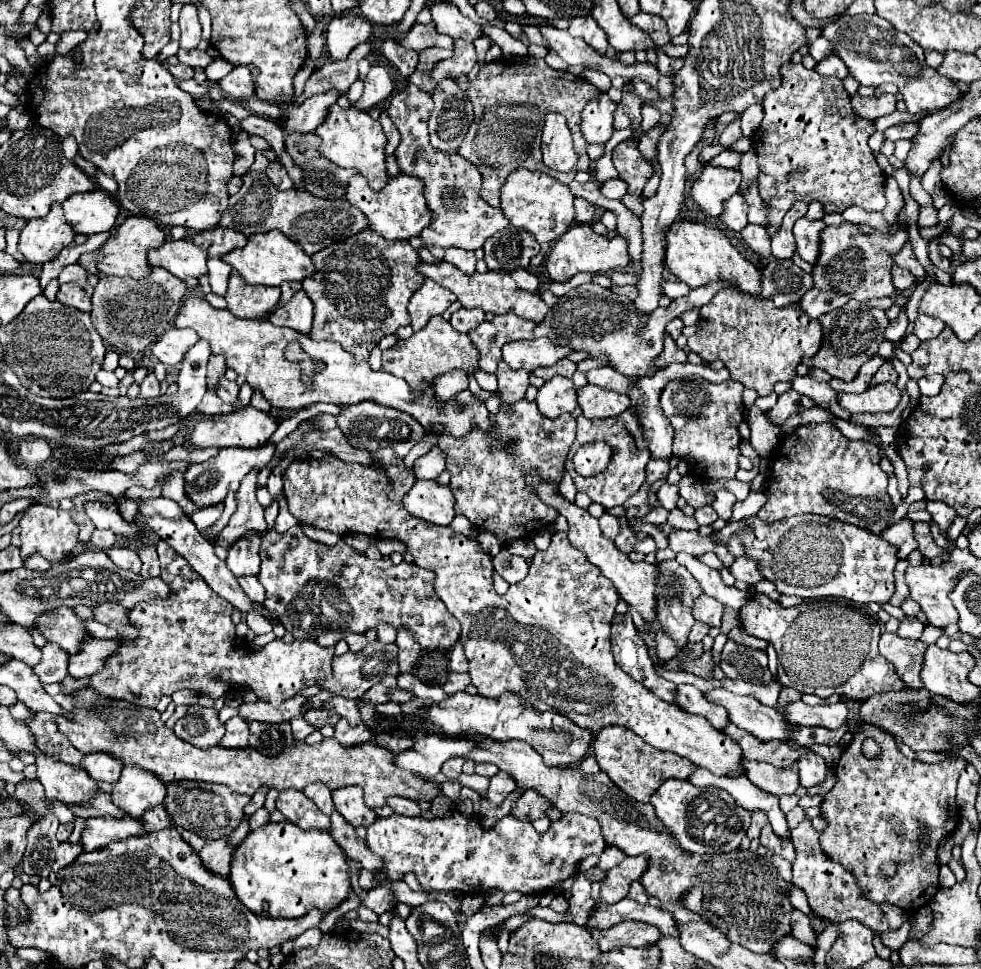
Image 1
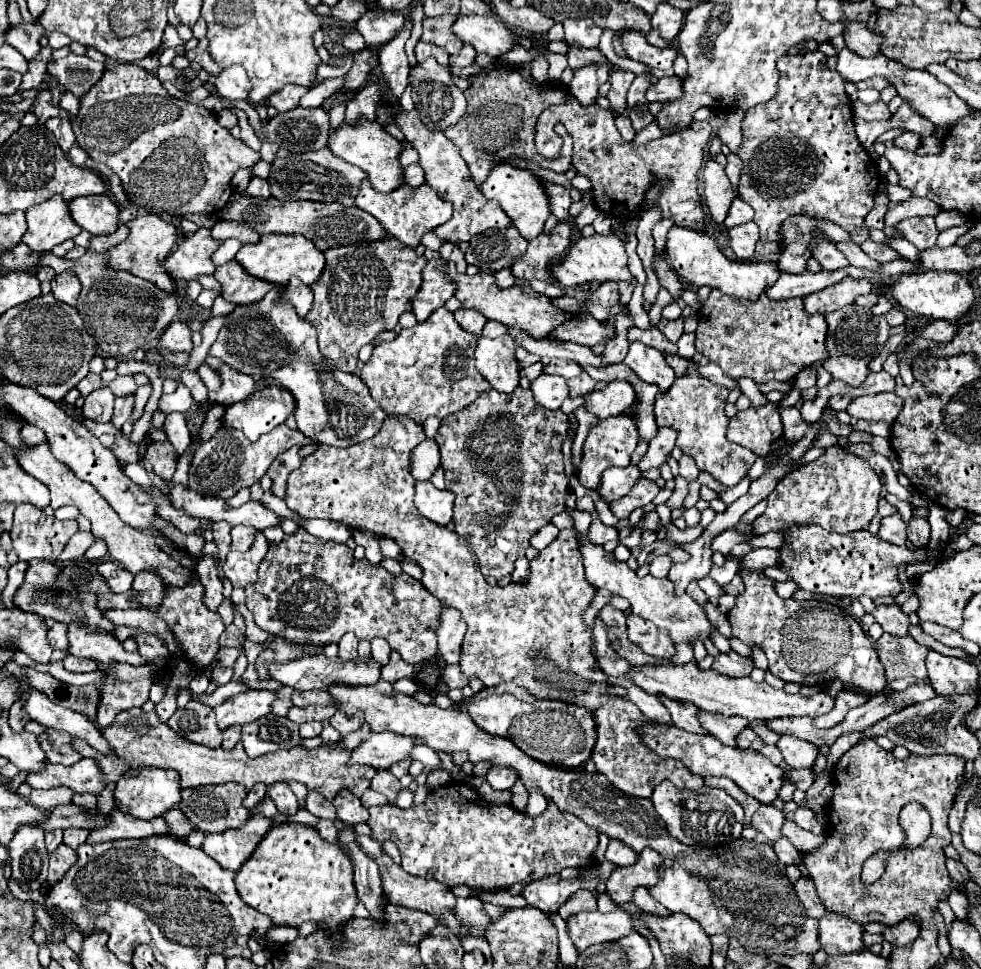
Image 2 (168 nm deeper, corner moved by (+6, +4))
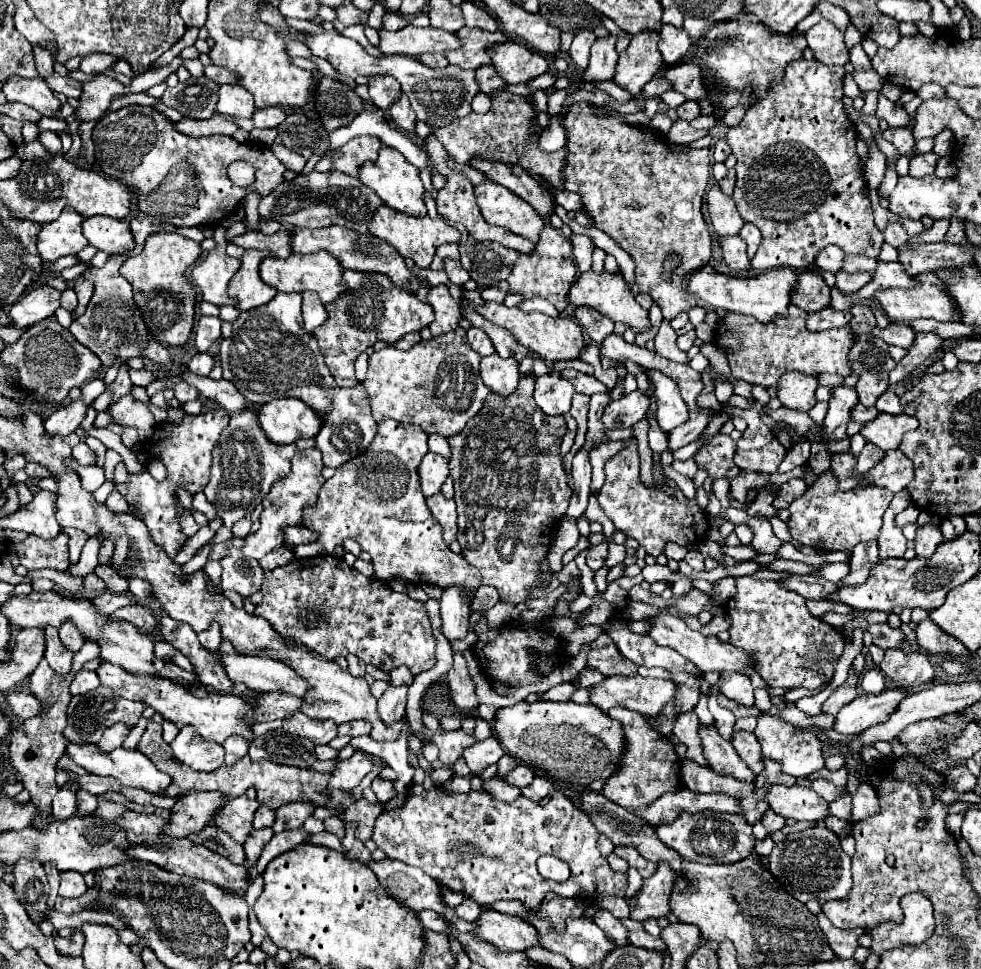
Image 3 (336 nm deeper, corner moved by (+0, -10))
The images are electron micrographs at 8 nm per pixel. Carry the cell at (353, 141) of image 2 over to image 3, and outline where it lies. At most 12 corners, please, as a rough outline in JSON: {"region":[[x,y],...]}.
{"region":[[394,147],[358,167],[384,205],[426,215],[420,171]]}

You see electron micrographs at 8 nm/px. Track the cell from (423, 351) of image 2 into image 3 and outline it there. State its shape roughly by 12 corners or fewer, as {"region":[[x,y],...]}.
{"region":[[462,327],[374,351],[374,419],[460,433],[490,395]]}

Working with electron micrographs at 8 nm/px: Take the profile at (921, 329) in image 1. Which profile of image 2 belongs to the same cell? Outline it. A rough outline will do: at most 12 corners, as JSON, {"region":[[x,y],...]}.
{"region":[[934,321],[922,329],[922,337],[948,343],[958,333],[950,321]]}

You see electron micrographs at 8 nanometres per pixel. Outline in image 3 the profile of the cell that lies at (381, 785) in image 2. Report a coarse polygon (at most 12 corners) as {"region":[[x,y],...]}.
{"region":[[376,777],[370,787],[380,803],[396,795],[394,783]]}

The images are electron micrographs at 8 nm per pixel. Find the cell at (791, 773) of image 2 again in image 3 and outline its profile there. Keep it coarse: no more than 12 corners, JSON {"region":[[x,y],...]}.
{"region":[[822,779],[812,781],[812,789],[828,803],[842,793]]}

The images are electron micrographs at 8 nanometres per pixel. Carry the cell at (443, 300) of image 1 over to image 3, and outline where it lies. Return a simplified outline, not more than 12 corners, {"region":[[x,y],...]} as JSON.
{"region":[[446,285],[432,287],[428,303],[434,337],[458,327],[462,311]]}

